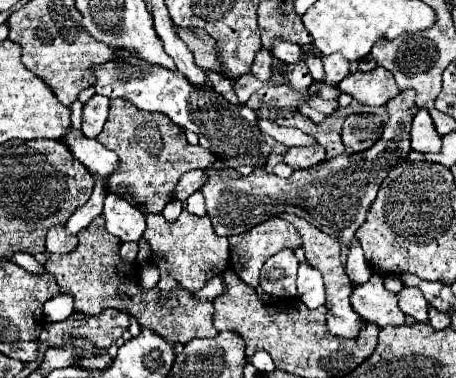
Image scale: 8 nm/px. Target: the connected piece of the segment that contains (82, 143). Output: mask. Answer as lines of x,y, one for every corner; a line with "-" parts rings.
69,129
63,141
73,153
73,157
81,161
89,173
107,179
119,169
119,157
107,147
103,147
97,139
87,139
81,131

